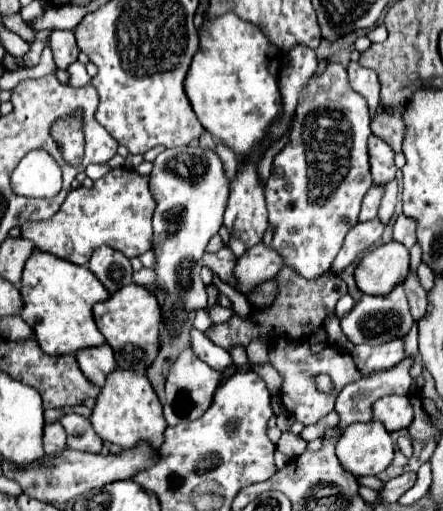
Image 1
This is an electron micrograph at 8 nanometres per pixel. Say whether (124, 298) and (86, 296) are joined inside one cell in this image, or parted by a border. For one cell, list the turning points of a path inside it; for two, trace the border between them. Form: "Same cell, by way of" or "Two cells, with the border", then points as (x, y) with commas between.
Two cells, with the border (106, 344), (105, 336), (99, 331), (99, 328), (95, 323), (93, 307), (97, 303), (102, 303), (103, 301), (109, 300), (110, 294)

